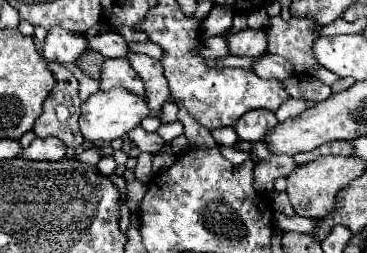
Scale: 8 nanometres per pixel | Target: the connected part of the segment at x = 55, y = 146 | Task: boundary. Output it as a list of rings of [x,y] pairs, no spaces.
[[[35,138],[31,142],[31,146],[21,150],[21,156],[27,160],[49,160],[49,162],[57,162],[63,160],[67,152],[67,146],[61,140],[55,138]]]

